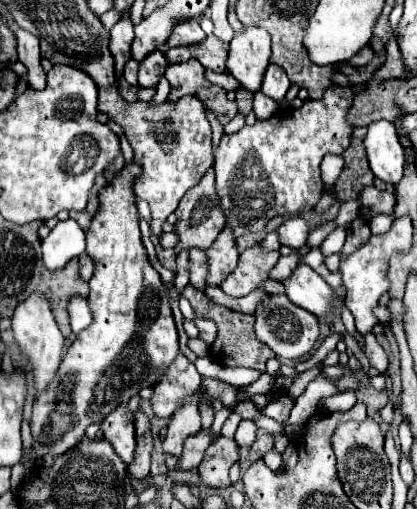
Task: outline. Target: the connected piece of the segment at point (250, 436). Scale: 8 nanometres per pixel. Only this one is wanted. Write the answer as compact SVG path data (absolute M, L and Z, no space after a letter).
M243 419L243 421L239 423L237 431L235 431L235 441L237 441L237 445L239 445L239 447L247 447L247 445L251 445L251 443L255 441L255 431L257 431L255 423Z

